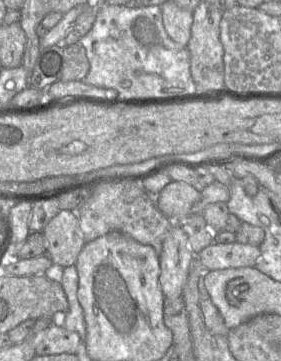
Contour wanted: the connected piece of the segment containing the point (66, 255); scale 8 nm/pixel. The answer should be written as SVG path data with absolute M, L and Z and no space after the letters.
M60 210L44 227L47 255L56 269L75 265L86 244L76 211Z

